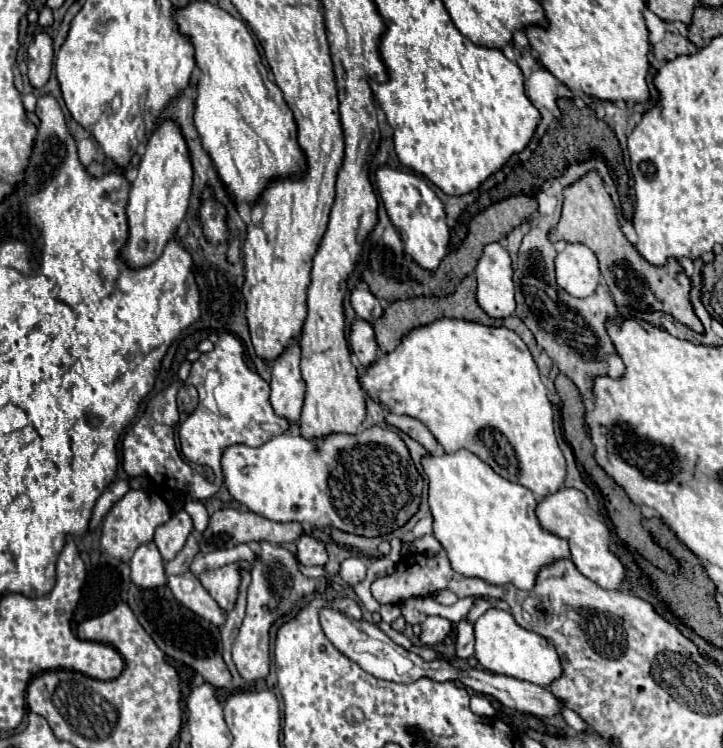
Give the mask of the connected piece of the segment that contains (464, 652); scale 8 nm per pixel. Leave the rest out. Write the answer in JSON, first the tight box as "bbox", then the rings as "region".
{"bbox":[457,620,475,660],"region":[[[461,620],[457,624],[457,658],[467,660],[473,654],[475,638],[473,638],[473,624],[469,620]]]}

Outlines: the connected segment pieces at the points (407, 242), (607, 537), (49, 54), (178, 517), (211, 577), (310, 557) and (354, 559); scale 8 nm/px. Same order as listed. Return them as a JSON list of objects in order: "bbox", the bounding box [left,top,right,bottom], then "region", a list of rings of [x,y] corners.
[{"bbox":[377,166,449,272],"region":[[[387,166],[377,170],[377,190],[397,234],[403,240],[405,254],[409,254],[421,268],[433,272],[445,258],[449,246],[449,228],[445,224],[443,202],[423,178]]]},{"bbox":[537,488,629,590],"region":[[[561,488],[555,494],[551,494],[551,496],[547,496],[547,498],[543,498],[539,502],[537,518],[539,518],[541,526],[547,532],[553,532],[553,534],[569,540],[571,560],[575,562],[575,566],[579,568],[581,574],[591,578],[601,588],[607,588],[607,590],[627,590],[629,588],[627,570],[625,570],[623,562],[609,550],[609,546],[611,546],[611,532],[609,532],[605,522],[601,522],[595,516],[587,514],[585,512],[587,508],[589,508],[587,496],[581,490]]]},{"bbox":[27,30,53,88],"region":[[[43,30],[39,32],[33,42],[29,44],[29,58],[27,58],[27,64],[29,64],[29,82],[33,88],[41,88],[49,76],[51,76],[51,68],[53,68],[53,42],[51,42],[51,36]]]},{"bbox":[153,510,193,562],"region":[[[179,510],[167,524],[163,524],[155,530],[153,542],[157,544],[165,562],[169,562],[177,556],[177,552],[183,548],[187,536],[191,532],[193,532],[193,522],[185,510]]]},{"bbox":[199,562,251,612],"region":[[[239,562],[239,564],[229,564],[229,566],[223,566],[223,568],[217,568],[217,570],[203,572],[199,576],[205,590],[213,596],[213,600],[225,612],[231,612],[231,608],[235,606],[235,598],[237,598],[237,590],[239,590],[237,566],[243,566],[245,570],[251,568],[249,562]]]},{"bbox":[297,536,327,566],"region":[[[301,536],[297,540],[297,558],[303,566],[325,566],[327,562],[325,544],[311,536]]]},{"bbox":[339,556,365,586],"region":[[[351,556],[351,558],[345,558],[341,562],[341,568],[339,568],[339,576],[343,578],[343,582],[347,582],[349,586],[361,582],[365,578],[365,562],[359,558],[359,556]]]}]

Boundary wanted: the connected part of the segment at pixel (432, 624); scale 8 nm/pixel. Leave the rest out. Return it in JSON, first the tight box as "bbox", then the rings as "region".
{"bbox":[421,616,453,646],"region":[[[429,616],[423,624],[421,624],[423,632],[421,632],[421,642],[427,646],[437,646],[445,640],[445,636],[451,632],[453,624],[447,618],[441,616]]]}

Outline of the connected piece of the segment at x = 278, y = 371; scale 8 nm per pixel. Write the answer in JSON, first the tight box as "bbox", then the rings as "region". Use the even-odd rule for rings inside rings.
{"bbox":[271,344,305,424],"region":[[[291,344],[283,350],[283,354],[273,362],[271,376],[271,404],[279,416],[285,416],[291,424],[297,424],[303,406],[305,384],[299,370],[301,348],[299,344]]]}

